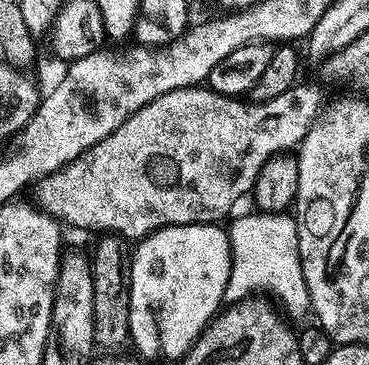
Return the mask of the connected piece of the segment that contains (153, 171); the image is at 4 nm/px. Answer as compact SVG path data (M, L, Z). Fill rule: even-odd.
M305 81L296 83L276 99L264 102L252 102L200 86L154 96L109 136L86 149L68 165L42 177L45 185L37 185L38 208L47 205L43 212L65 225L136 239L165 226L194 224L197 210L223 215L234 207L241 195L246 191L248 194L256 175L270 157L302 144L322 107L320 89ZM234 170L239 170L239 177L233 178ZM158 186L171 188L173 192L156 191ZM131 193L135 197L150 197L158 207L124 207Z

